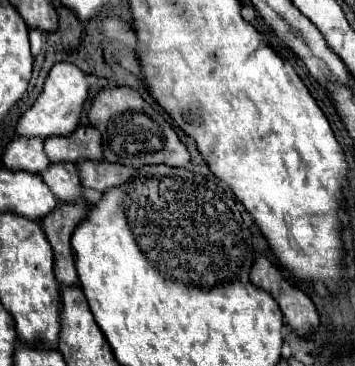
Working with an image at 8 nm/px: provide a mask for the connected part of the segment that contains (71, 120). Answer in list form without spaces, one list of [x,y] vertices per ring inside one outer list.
[[[55,63],[53,69],[49,71],[43,93],[33,103],[33,107],[25,111],[25,115],[19,119],[17,133],[25,137],[41,137],[41,139],[75,133],[87,97],[89,97],[89,83],[85,79],[85,73],[73,63]]]

